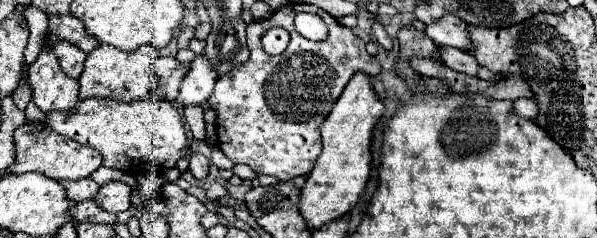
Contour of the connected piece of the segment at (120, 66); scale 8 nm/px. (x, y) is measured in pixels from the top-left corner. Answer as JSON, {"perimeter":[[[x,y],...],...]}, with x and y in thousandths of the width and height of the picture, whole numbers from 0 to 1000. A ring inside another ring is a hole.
{"perimeter":[[[168,185],[144,244],[141,303],[134,319],[134,420],[141,412],[188,412],[198,429],[228,429],[241,420],[245,395],[261,361],[258,319],[258,252],[265,244],[265,210],[258,193],[235,193],[228,218],[204,218],[191,193]]]}

